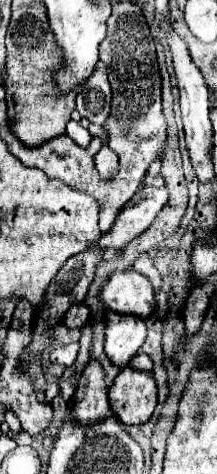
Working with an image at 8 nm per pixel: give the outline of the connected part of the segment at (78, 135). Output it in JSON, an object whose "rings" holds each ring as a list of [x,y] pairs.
{"rings":[[[69,121],[67,123],[67,131],[65,131],[77,145],[81,145],[81,147],[87,147],[89,145],[89,141],[91,141],[91,135],[89,135],[89,131],[81,125],[81,123],[77,123],[77,121]]]}

